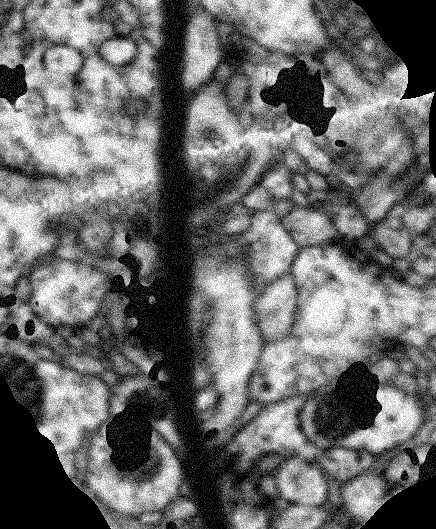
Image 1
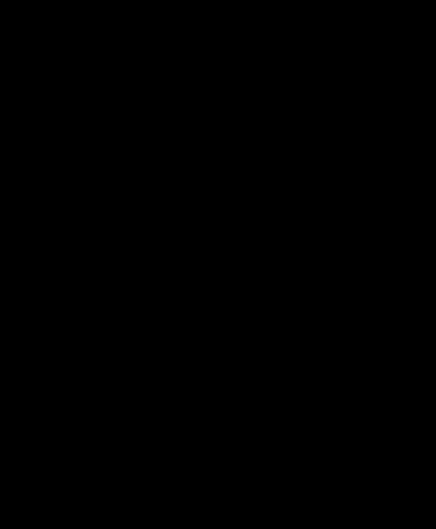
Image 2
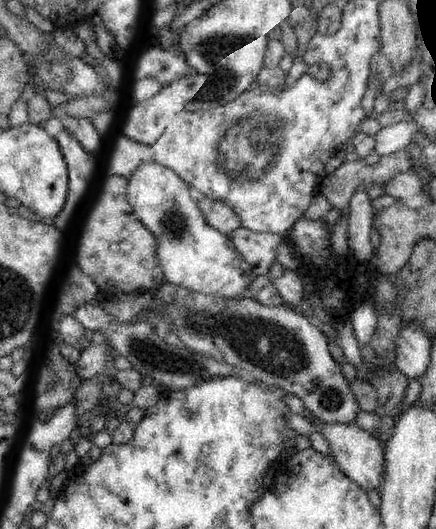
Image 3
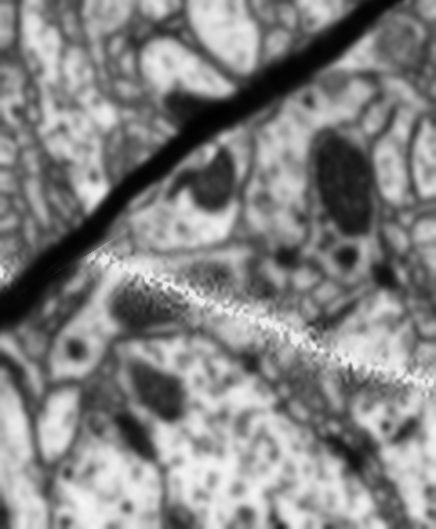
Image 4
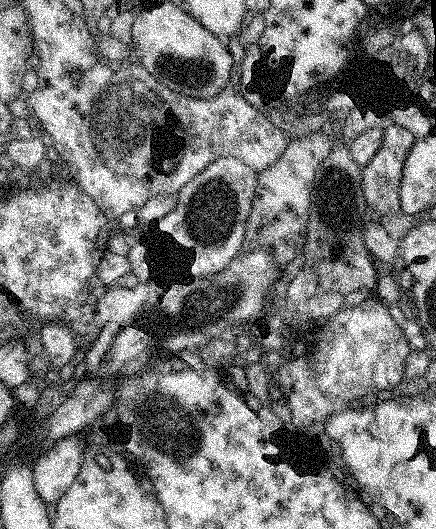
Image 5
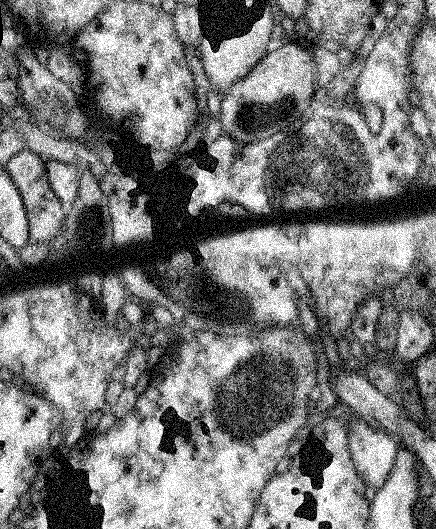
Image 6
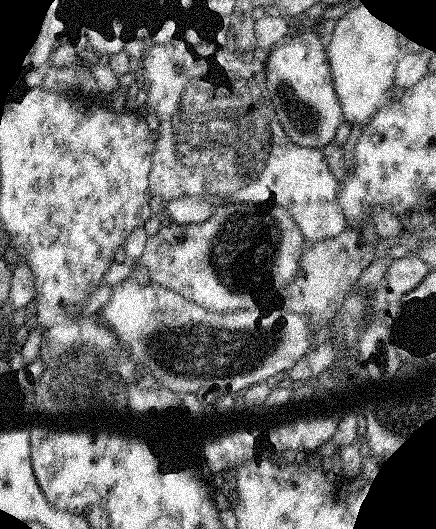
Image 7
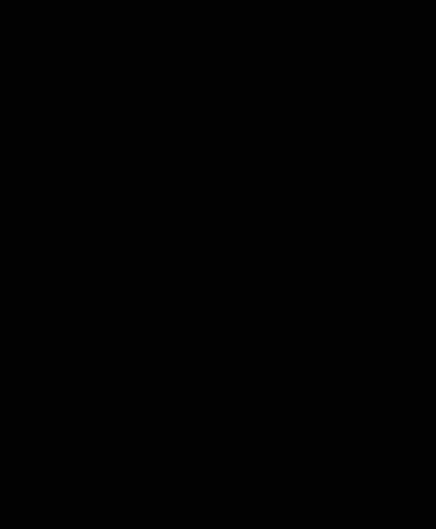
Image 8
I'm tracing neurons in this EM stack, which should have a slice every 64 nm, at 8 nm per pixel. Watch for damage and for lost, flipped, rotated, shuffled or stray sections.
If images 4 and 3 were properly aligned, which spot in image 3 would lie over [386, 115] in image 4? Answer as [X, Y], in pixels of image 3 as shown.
[81, 136]

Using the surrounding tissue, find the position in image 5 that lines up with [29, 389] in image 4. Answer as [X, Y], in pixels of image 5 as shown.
[41, 430]

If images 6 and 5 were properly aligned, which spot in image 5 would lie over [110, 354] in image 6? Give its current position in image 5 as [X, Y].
[283, 378]

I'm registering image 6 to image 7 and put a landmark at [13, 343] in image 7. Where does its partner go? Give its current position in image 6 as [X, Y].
[352, 385]

